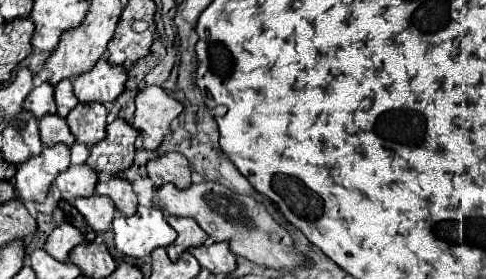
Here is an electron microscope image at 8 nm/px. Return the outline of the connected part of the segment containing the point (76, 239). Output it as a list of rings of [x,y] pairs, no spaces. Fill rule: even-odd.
[[[62,223],[58,225],[50,237],[46,239],[46,245],[44,245],[44,251],[50,253],[54,259],[58,261],[68,261],[68,255],[70,251],[80,245],[84,241],[84,235],[70,223]]]

